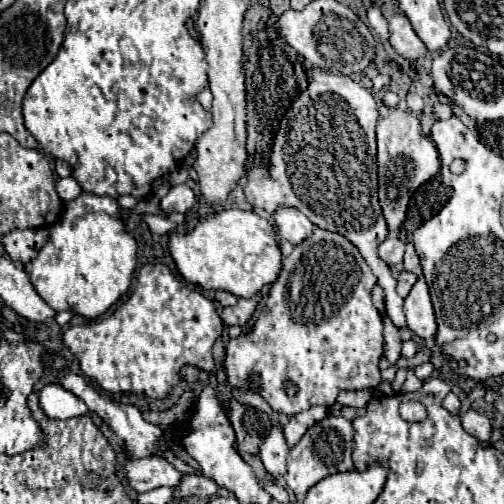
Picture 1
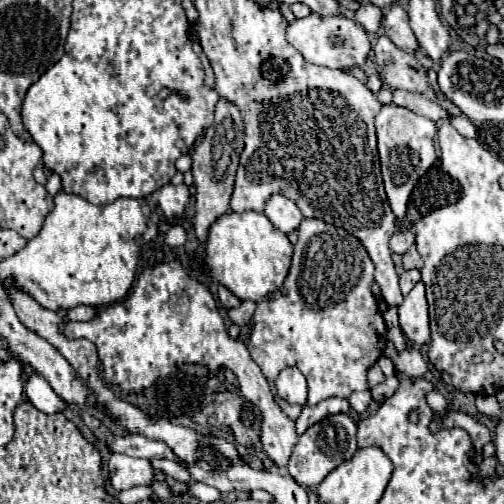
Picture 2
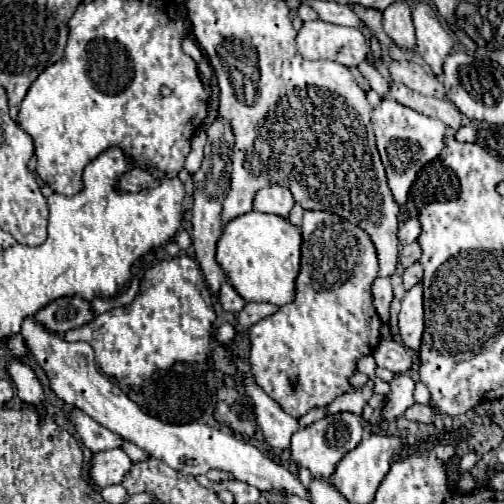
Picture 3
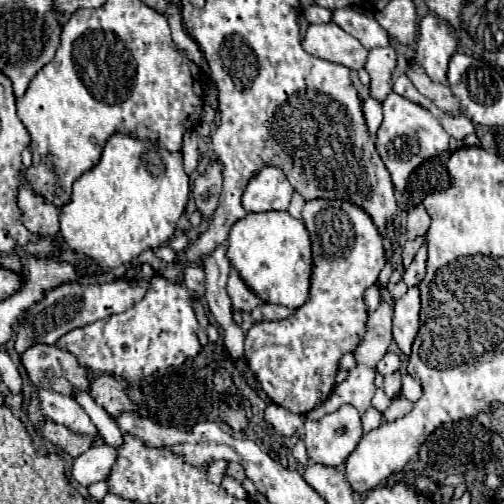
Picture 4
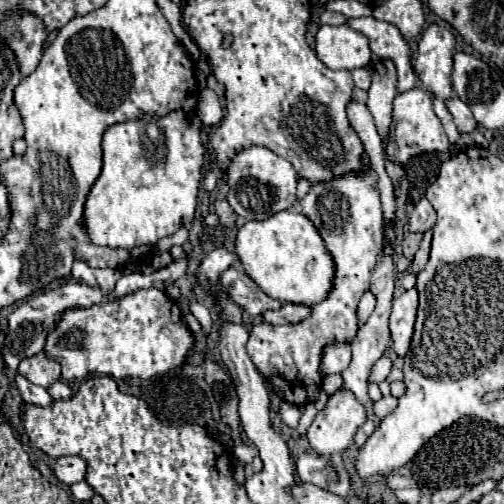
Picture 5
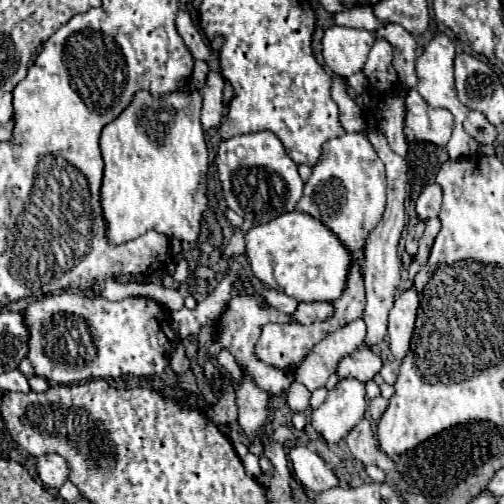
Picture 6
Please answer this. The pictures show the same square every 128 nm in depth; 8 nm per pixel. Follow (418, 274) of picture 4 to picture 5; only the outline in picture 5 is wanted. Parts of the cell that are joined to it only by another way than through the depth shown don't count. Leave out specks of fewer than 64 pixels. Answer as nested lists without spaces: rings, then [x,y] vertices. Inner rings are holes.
[[[426,232],[424,238],[422,238],[422,244],[420,244],[420,248],[418,248],[418,252],[416,252],[414,260],[412,260],[412,266],[410,266],[412,274],[418,274],[426,266],[428,254],[430,254],[430,240],[432,240],[432,232]]]

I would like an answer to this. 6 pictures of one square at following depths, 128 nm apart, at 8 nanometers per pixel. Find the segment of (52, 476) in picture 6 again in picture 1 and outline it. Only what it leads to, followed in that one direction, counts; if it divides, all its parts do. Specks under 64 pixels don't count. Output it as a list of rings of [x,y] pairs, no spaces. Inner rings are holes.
[[[144,458],[144,460],[128,460],[126,478],[136,492],[148,492],[160,486],[178,486],[184,478],[184,472],[176,470],[164,458]]]

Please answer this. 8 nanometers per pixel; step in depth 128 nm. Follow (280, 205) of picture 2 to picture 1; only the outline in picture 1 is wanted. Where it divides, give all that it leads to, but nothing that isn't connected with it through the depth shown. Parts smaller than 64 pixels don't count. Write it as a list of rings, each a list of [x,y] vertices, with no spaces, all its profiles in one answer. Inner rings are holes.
[[[284,206],[274,214],[274,220],[278,224],[278,232],[284,240],[288,240],[290,244],[300,244],[304,242],[308,236],[312,236],[314,232],[314,224],[296,208]]]

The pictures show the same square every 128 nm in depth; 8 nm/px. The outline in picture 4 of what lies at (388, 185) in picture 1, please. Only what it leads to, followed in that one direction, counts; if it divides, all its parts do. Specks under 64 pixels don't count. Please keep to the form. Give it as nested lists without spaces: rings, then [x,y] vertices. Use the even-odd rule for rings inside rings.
[[[390,92],[384,102],[384,120],[376,132],[376,148],[380,158],[384,160],[388,172],[392,174],[394,188],[398,192],[404,192],[410,174],[426,160],[432,156],[440,156],[448,148],[448,132],[440,126],[440,122],[422,106],[406,100],[400,94]]]

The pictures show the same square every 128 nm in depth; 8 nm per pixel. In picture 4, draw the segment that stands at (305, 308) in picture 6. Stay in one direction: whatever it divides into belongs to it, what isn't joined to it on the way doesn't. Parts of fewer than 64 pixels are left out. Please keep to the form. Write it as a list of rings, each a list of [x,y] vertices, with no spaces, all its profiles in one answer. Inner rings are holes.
[[[262,302],[260,308],[254,308],[250,314],[252,314],[252,318],[256,322],[262,322],[262,320],[284,320],[284,318],[292,316],[292,310],[286,308],[286,306],[276,306],[276,304]]]

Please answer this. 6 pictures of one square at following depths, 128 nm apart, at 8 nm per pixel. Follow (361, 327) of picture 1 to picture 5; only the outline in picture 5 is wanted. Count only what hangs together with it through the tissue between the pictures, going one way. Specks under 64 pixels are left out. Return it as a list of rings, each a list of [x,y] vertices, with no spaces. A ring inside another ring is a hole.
[[[368,166],[358,174],[312,184],[310,192],[300,202],[300,212],[316,226],[328,248],[328,254],[334,260],[336,272],[332,292],[328,292],[320,304],[314,304],[312,312],[298,324],[274,326],[264,320],[256,322],[248,340],[248,356],[252,358],[254,366],[286,402],[296,406],[310,404],[320,394],[320,360],[324,348],[338,342],[352,342],[358,332],[358,300],[370,288],[370,274],[380,262],[382,252],[384,226],[378,176]]]

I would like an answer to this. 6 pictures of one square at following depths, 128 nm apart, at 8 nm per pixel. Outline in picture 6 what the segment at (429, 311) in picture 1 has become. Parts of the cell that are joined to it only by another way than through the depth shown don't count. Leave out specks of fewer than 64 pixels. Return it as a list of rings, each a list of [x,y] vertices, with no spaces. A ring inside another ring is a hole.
[[[414,288],[398,296],[394,302],[394,308],[390,310],[388,334],[390,334],[390,350],[396,360],[402,360],[410,348],[416,310],[418,310],[418,296]]]

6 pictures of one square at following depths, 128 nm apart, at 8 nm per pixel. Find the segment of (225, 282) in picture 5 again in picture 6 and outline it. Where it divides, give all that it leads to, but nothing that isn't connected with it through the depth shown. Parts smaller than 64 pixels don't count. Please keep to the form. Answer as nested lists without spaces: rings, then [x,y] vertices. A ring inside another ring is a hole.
[[[260,288],[256,294],[258,294],[258,296],[260,296],[268,306],[272,306],[272,308],[284,312],[284,314],[292,314],[292,312],[296,310],[296,306],[298,306],[298,302],[296,302],[294,298],[282,294],[282,292],[278,292],[278,290]]]

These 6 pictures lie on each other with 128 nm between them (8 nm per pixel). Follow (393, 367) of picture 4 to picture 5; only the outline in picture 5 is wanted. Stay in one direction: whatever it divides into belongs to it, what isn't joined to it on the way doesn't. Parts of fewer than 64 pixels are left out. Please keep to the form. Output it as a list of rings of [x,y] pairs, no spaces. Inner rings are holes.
[[[382,356],[382,358],[374,364],[374,368],[372,368],[370,382],[382,382],[382,380],[386,380],[388,374],[390,374],[390,370],[392,370],[392,360],[390,360],[388,356]]]

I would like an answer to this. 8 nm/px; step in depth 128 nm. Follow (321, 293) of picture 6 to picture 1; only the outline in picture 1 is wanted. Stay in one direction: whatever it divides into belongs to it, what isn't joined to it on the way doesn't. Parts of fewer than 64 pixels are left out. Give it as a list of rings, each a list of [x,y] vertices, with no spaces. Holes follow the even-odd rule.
[[[240,208],[212,212],[188,232],[170,232],[168,250],[184,280],[206,290],[226,290],[238,298],[252,298],[262,286],[272,284],[282,268],[272,226],[262,216]]]

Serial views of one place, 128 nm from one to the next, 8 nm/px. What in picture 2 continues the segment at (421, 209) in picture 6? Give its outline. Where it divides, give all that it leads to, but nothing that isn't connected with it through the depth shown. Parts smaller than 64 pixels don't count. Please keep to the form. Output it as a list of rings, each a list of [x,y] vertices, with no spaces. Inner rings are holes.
[[[412,230],[396,232],[396,234],[390,238],[390,250],[392,250],[394,254],[404,254],[412,244],[414,244],[414,234],[412,234]]]

